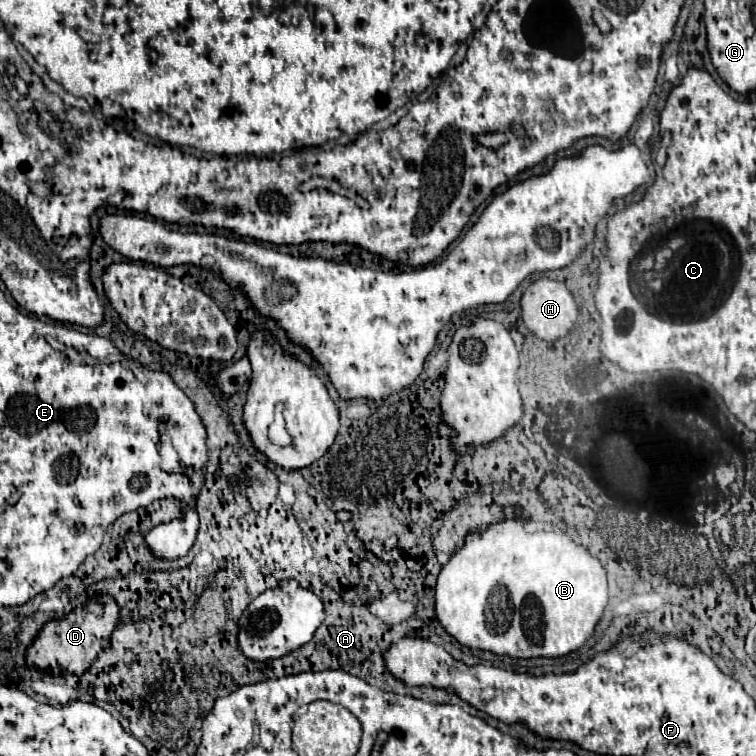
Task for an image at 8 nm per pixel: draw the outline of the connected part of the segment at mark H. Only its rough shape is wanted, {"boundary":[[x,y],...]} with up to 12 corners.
{"boundary":[[543,277],[521,295],[533,335],[555,341],[577,319],[563,283]]}

